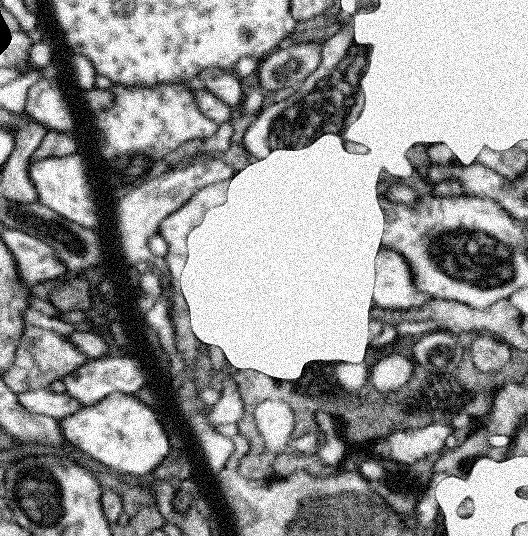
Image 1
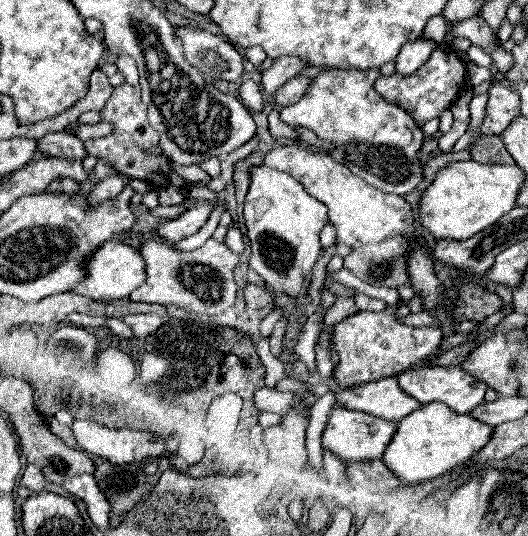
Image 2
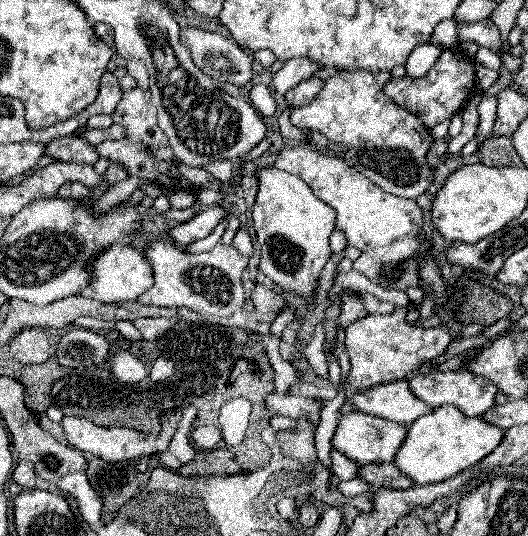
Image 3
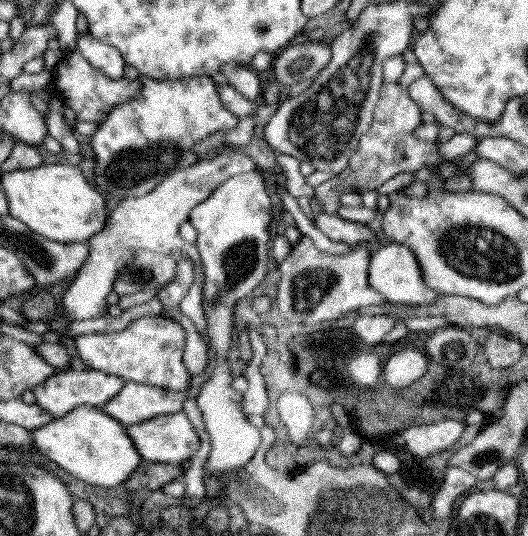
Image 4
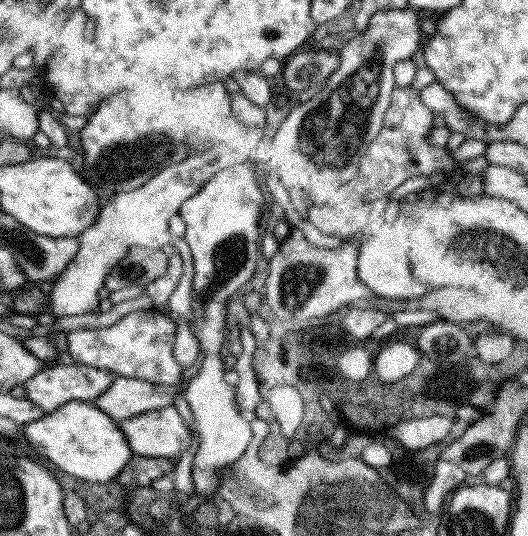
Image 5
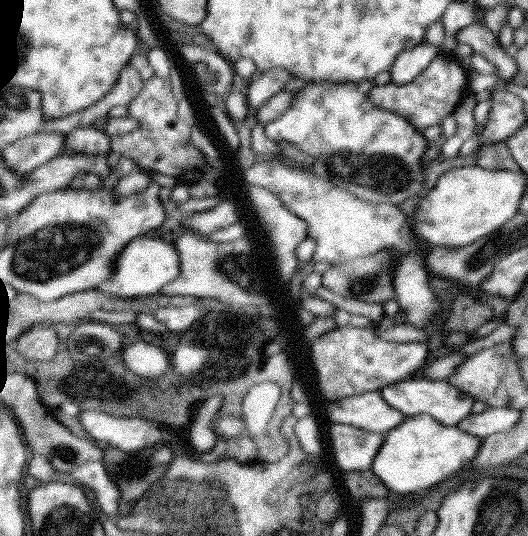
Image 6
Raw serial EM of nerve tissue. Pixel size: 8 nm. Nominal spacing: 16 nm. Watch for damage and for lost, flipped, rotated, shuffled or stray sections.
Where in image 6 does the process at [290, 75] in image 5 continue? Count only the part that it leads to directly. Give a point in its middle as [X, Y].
[205, 70]

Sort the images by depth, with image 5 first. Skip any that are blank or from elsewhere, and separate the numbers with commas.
5, 4, 1, 6, 2, 3

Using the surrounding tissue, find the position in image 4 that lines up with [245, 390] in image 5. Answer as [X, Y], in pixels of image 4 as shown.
[255, 395]

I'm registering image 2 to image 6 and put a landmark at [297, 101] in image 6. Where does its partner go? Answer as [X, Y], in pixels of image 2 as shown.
[309, 89]

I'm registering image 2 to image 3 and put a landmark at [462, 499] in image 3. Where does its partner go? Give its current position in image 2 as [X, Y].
[452, 498]

